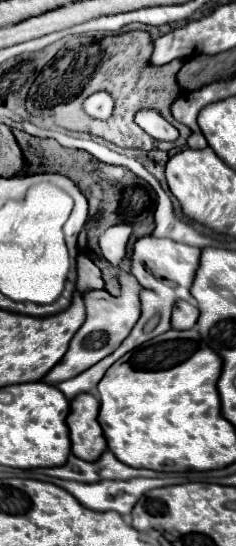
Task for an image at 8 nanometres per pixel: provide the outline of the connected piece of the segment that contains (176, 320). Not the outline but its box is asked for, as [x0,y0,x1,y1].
[171,302,199,330]

